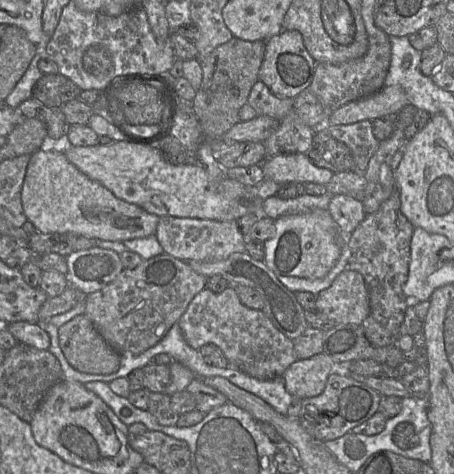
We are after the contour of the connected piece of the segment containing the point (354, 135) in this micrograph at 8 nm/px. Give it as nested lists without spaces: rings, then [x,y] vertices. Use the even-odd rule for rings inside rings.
[[[368,120],[354,124],[326,125],[327,132],[339,142],[344,143],[352,152],[354,171],[365,174],[369,161],[378,149],[378,141]]]

